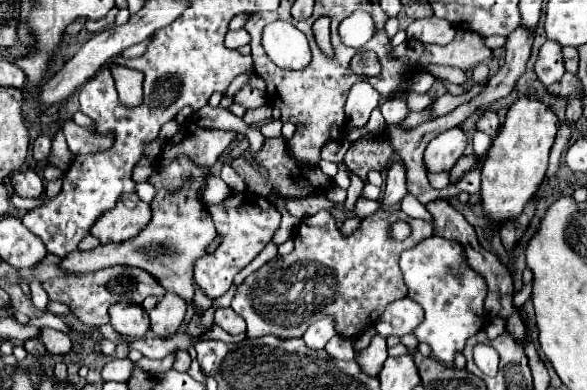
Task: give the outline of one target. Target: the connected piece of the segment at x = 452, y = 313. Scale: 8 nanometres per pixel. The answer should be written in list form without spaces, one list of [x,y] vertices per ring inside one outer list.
[[[433,235],[423,239],[415,249],[403,251],[399,261],[409,289],[407,297],[425,309],[425,319],[413,335],[427,343],[433,357],[445,365],[451,365],[455,353],[463,351],[465,341],[485,325],[483,299],[487,295],[487,285],[463,259],[463,247],[457,241]]]

